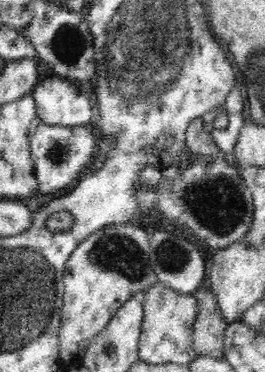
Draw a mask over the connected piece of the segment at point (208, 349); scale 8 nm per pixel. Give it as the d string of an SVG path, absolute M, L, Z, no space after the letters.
M205 282L193 292L196 300L197 316L192 336L193 355L203 353L222 354L222 344L228 323L221 314L211 286Z

